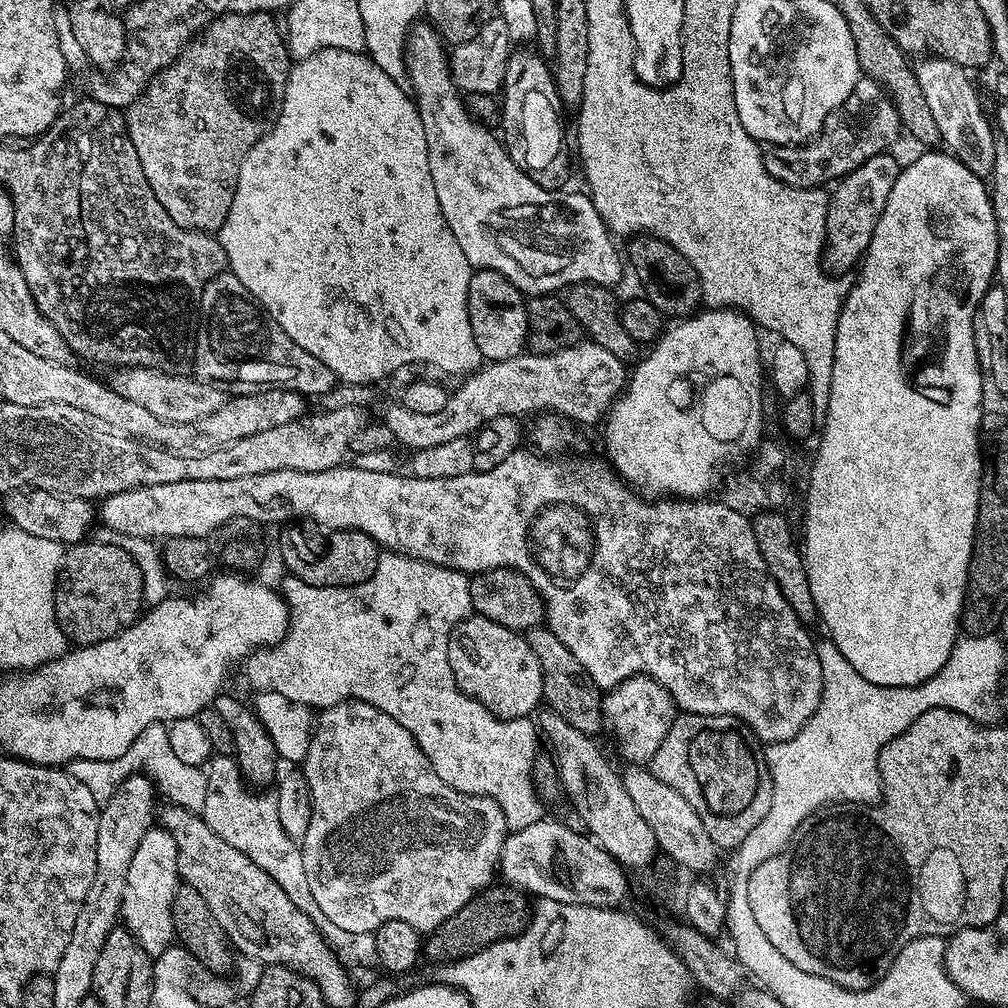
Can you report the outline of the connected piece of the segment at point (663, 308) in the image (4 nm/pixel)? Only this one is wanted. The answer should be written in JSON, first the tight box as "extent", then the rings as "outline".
{"extent":[626,234,702,318],"outline":[[[636,234],[627,241],[628,256],[626,252],[626,260],[629,265],[636,267],[636,276],[640,279],[640,284],[644,287],[643,295],[647,297],[657,310],[665,317],[676,316],[672,318],[687,318],[701,307],[702,297],[700,295],[700,275],[694,270],[694,266],[690,266],[690,262],[682,254],[678,254],[678,250],[674,250],[674,246],[670,246],[660,237],[651,234]]]}

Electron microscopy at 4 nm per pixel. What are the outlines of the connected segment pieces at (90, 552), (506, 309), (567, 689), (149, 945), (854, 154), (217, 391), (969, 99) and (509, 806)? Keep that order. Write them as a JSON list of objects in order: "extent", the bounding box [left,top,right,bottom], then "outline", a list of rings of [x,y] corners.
[{"extent":[56,543,144,646],"outline":[[[88,543],[72,545],[75,551],[67,555],[68,564],[58,582],[56,620],[76,646],[120,635],[140,619],[144,604],[143,576],[131,554],[114,543]]]},{"extent":[468,268,528,361],"outline":[[[478,268],[473,271],[468,291],[468,317],[474,342],[478,342],[478,350],[485,361],[509,360],[525,351],[528,342],[528,300],[525,293],[519,292],[514,282],[502,278],[498,270]]]},{"extent":[526,626,606,737],"outline":[[[546,626],[532,628],[526,632],[526,639],[530,650],[538,658],[538,666],[542,666],[543,703],[551,711],[557,712],[574,730],[582,730],[582,734],[599,737],[600,727],[606,724],[606,705],[602,699],[601,689],[596,687],[593,680],[585,676],[578,658],[558,642],[558,638]]]},{"extent":[120,826,180,957],"outline":[[[162,826],[149,828],[130,862],[130,874],[126,874],[126,890],[120,910],[123,927],[134,934],[138,946],[142,946],[142,950],[146,950],[150,957],[160,956],[166,949],[173,947],[176,931],[172,907],[180,883],[178,846],[174,838]]]},{"extent":[763,78,902,188],"outline":[[[861,78],[854,86],[854,90],[850,90],[850,98],[846,98],[846,102],[842,102],[842,106],[838,106],[838,110],[834,110],[828,115],[817,136],[813,136],[804,144],[778,144],[775,147],[765,147],[763,149],[764,165],[767,172],[783,184],[792,185],[795,188],[821,187],[827,184],[826,182],[839,181],[858,166],[862,166],[862,162],[887,153],[891,149],[888,147],[899,136],[902,136],[902,125],[896,103],[878,82],[869,78]]]},{"extent":[110,367,226,424],"outline":[[[117,367],[116,372],[110,379],[110,386],[122,398],[130,398],[130,402],[138,402],[138,406],[150,410],[154,418],[162,418],[166,422],[175,424],[189,424],[198,422],[214,410],[218,410],[226,402],[225,389],[211,382],[205,382],[199,378],[193,378],[191,375],[175,376],[166,374],[162,370],[153,368],[125,368]]]},{"extent":[914,55,995,178],"outline":[[[929,55],[927,58],[917,60],[920,61],[915,61],[914,67],[918,86],[922,86],[922,94],[926,94],[926,103],[930,105],[930,114],[934,114],[934,122],[938,122],[943,147],[951,155],[958,157],[974,175],[981,178],[987,177],[992,171],[992,160],[995,158],[994,128],[989,117],[988,120],[984,117],[984,110],[980,106],[980,98],[976,94],[976,88],[972,85],[971,78],[968,77],[971,76],[969,69],[949,60],[943,60],[941,56]]]},{"extent":[247,551,545,830],"outline":[[[381,551],[378,558],[378,570],[374,570],[372,577],[366,582],[355,584],[349,588],[323,588],[322,586],[310,586],[310,582],[302,582],[297,576],[285,575],[282,595],[284,601],[288,603],[288,633],[272,645],[267,650],[260,650],[247,661],[248,680],[253,684],[253,689],[261,692],[273,692],[282,694],[282,698],[290,698],[290,702],[304,704],[313,710],[323,710],[333,708],[335,704],[341,704],[343,700],[361,700],[367,704],[374,705],[378,710],[390,714],[398,726],[406,726],[410,734],[418,742],[418,746],[426,754],[426,758],[431,762],[432,768],[454,790],[458,790],[467,796],[485,796],[490,798],[502,810],[506,818],[509,829],[515,830],[522,826],[531,826],[534,822],[545,819],[545,801],[541,800],[537,790],[536,782],[532,778],[532,765],[535,764],[538,755],[536,740],[538,741],[538,728],[531,719],[504,720],[500,716],[494,715],[482,702],[470,698],[454,682],[454,674],[450,670],[448,661],[448,639],[454,630],[454,626],[460,620],[465,620],[473,611],[470,598],[469,577],[463,572],[431,564],[429,560],[415,560],[409,556],[404,556],[401,552]]]}]

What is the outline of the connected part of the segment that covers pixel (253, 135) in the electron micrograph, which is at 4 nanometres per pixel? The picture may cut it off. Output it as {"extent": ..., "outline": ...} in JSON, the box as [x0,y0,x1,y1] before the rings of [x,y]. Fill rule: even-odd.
{"extent":[126,12,290,234],"outline":[[[227,12],[224,16],[210,21],[196,39],[191,40],[182,51],[178,59],[164,68],[154,77],[144,89],[143,93],[133,104],[126,109],[128,121],[128,133],[130,142],[134,142],[134,150],[138,150],[138,162],[142,162],[142,170],[146,174],[146,182],[150,182],[150,190],[158,198],[158,202],[164,204],[166,214],[174,218],[174,222],[183,228],[189,228],[195,232],[206,232],[209,234],[219,233],[220,228],[226,222],[230,214],[230,206],[234,202],[236,183],[242,162],[251,148],[266,135],[280,117],[280,104],[284,100],[284,91],[288,81],[288,69],[290,67],[290,53],[286,43],[285,33],[276,25],[277,17],[271,12],[251,12],[250,14],[238,14]],[[196,183],[196,188],[188,188],[188,184]]]}

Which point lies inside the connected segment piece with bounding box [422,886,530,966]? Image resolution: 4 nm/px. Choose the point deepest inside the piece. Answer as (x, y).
(495, 914)

